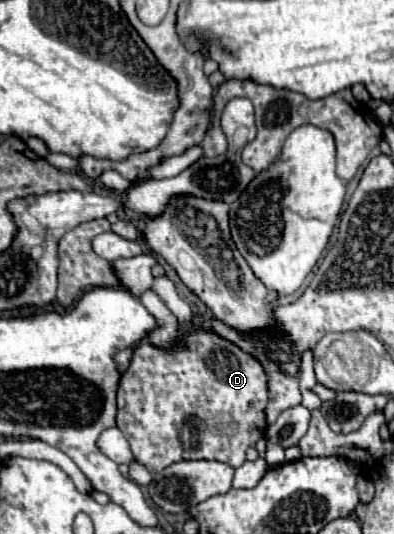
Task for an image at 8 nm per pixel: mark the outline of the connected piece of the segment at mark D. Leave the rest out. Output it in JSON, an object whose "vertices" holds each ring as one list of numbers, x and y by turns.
{"vertices":[[191,332,183,348,161,350,139,346,131,366,121,374,117,390,117,426,123,430,133,456,151,472,161,472,181,460,217,460,231,468,245,462,247,448,255,446,263,436,267,406,267,378,263,366,251,354,245,354,235,344,219,338,213,332]]}

